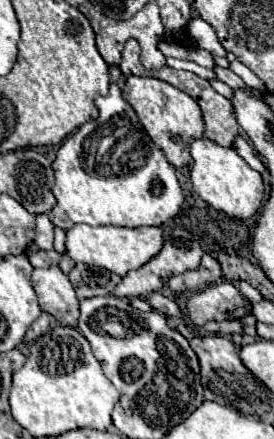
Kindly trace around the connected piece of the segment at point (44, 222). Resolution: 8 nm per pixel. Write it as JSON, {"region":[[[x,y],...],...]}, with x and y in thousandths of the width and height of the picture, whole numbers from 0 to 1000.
{"region":[[[175,487],[131,492],[131,547],[124,547],[124,556],[139,560],[139,569],[190,569],[197,515],[190,515]]]}

